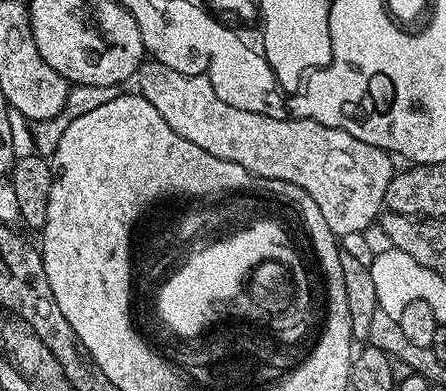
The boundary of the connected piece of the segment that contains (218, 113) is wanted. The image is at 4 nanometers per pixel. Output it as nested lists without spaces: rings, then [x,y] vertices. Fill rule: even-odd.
[[[153,59],[143,60],[136,74],[137,92],[156,111],[160,111],[160,119],[176,131],[188,143],[196,143],[196,147],[204,147],[208,155],[216,155],[216,159],[228,159],[231,163],[240,163],[249,173],[257,177],[280,179],[288,183],[296,183],[296,187],[304,187],[308,195],[312,195],[316,207],[324,211],[324,220],[332,227],[335,237],[345,239],[353,233],[362,235],[370,225],[379,220],[386,203],[388,183],[393,179],[396,166],[395,158],[385,153],[380,147],[372,147],[368,143],[360,143],[348,131],[340,131],[336,127],[324,127],[324,123],[316,123],[309,119],[272,119],[268,115],[256,115],[252,111],[240,111],[240,107],[232,107],[232,103],[224,103],[220,95],[212,87],[207,77],[184,75],[180,71],[172,71],[172,67],[164,67],[164,63]]]

